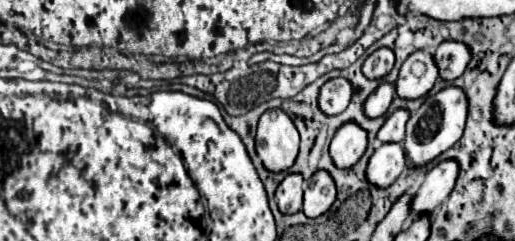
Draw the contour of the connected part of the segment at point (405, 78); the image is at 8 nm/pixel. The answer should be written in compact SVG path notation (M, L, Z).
M423 50L413 52L401 66L397 78L397 96L407 100L427 96L437 78L439 78L439 68L433 56Z

